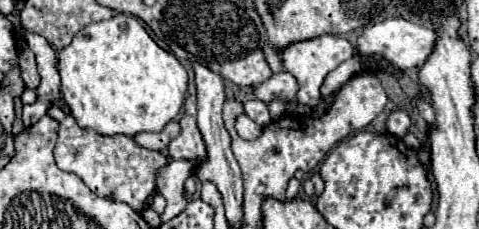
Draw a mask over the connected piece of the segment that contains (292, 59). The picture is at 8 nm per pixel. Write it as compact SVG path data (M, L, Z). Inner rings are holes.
M323 34L323 36L317 36L317 38L309 38L309 40L301 40L301 42L289 44L283 50L279 50L277 54L279 54L285 70L289 74L293 74L297 84L299 84L295 100L301 102L301 104L307 104L309 108L315 108L319 104L319 86L321 86L321 82L325 80L325 76L333 68L337 68L341 62L349 60L355 54L355 46L349 40L341 38L341 36Z

